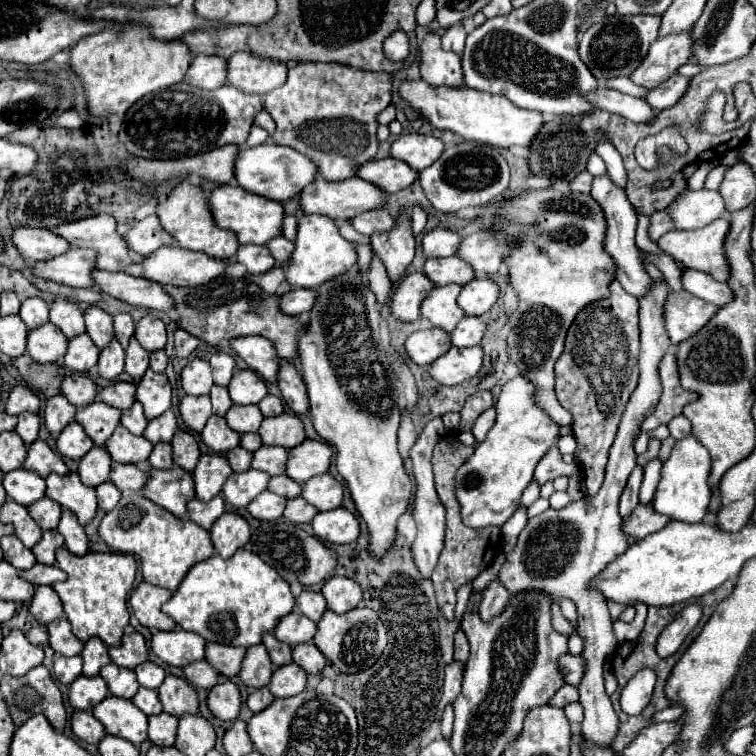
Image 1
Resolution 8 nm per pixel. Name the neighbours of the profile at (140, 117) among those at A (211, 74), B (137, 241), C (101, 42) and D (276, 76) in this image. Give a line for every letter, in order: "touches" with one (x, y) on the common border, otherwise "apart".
A: touches (202, 88)
B: apart
C: touches (151, 92)
D: touches (242, 91)

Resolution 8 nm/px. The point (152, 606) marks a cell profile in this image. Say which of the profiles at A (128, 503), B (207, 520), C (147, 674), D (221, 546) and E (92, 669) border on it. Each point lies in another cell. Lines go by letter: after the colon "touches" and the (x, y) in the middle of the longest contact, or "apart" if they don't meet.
A: touches (158, 586)
B: apart
C: apart
D: apart
E: apart

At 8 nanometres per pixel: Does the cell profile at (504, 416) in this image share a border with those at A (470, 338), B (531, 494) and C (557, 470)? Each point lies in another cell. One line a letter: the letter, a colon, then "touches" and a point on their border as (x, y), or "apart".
A: apart
B: touches (524, 490)
C: touches (540, 459)

